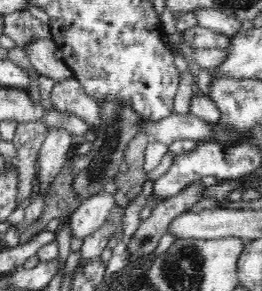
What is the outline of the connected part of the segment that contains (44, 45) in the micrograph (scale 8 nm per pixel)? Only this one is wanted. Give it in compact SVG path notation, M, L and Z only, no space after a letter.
M52 37L37 38L29 42L25 48L33 68L39 75L50 77L54 82L60 82L74 78L74 73L62 60L55 59L55 52L58 49Z

